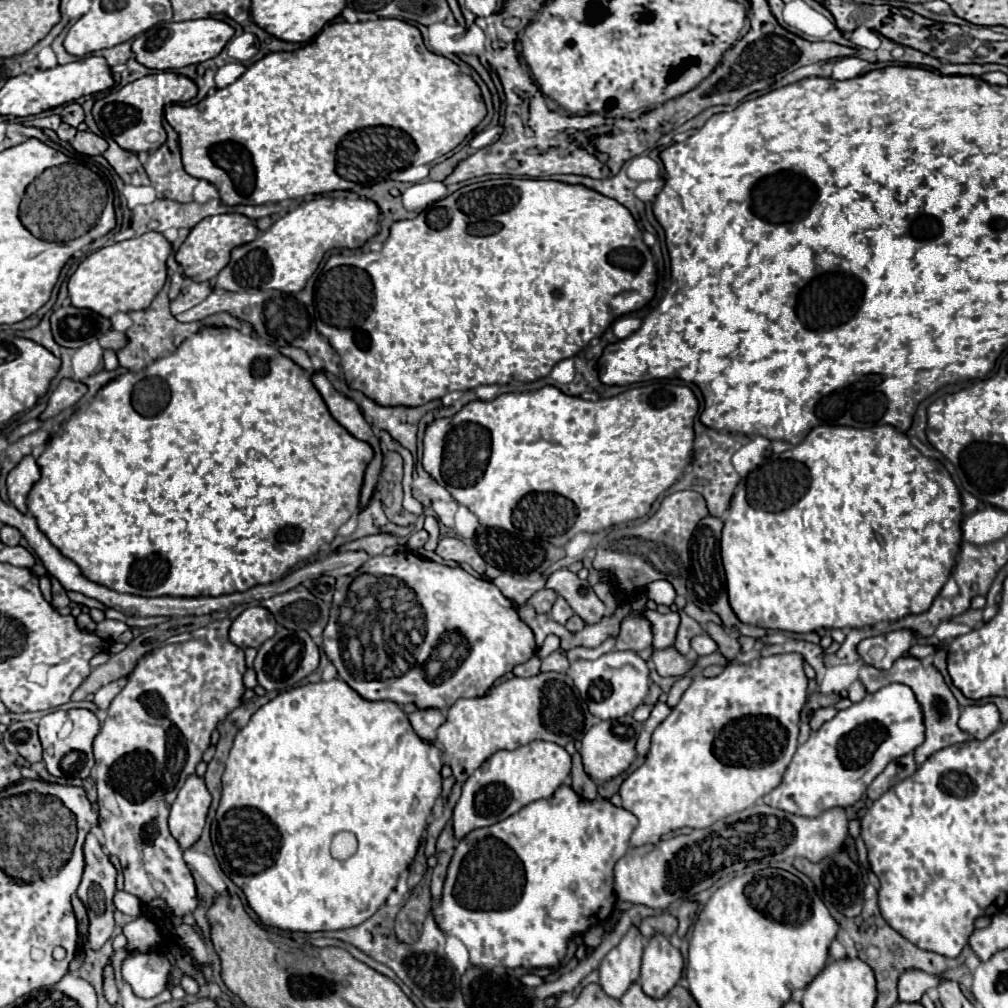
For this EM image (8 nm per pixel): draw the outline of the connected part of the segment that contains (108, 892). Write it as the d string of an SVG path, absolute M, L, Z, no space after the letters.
M87 836L85 840L85 872L83 872L83 880L79 884L77 896L81 898L81 902L87 908L89 914L89 936L87 936L87 944L91 950L99 950L113 934L113 894L115 894L115 868L109 862L107 854L103 854L101 844L97 842L95 836Z

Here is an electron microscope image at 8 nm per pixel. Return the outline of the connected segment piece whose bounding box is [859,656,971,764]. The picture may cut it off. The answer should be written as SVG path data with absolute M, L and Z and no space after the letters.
M901 656L893 662L891 670L877 670L877 668L869 668L867 664L861 666L861 672L859 672L859 680L865 684L867 692L877 692L879 688L887 686L887 684L893 684L893 682L901 682L901 684L907 684L919 704L923 706L923 716L925 716L925 742L915 750L915 760L917 764L923 764L931 754L939 752L941 748L947 748L949 744L961 744L965 740L969 740L971 736L967 732L963 732L959 726L957 726L957 720L959 720L959 704L953 696L953 692L949 690L949 686L945 684L943 676L937 672L935 666L923 666L919 658L913 658L913 656Z

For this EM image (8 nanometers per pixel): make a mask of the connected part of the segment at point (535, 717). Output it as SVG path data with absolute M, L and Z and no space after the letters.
M539 672L537 676L505 680L491 686L483 696L459 698L447 708L445 722L437 728L437 744L443 750L443 762L451 766L453 776L463 784L491 754L513 750L533 740L549 740L559 746L579 742L593 726L593 716L585 708L573 680L559 672Z

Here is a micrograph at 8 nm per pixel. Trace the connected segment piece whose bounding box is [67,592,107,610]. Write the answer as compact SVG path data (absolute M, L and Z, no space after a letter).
M67 592L67 596L69 596L71 602L77 602L77 604L83 604L83 606L89 606L89 608L99 608L99 610L105 610L105 608L107 608L107 606L103 606L99 600L87 598L87 596L79 594L79 592Z

